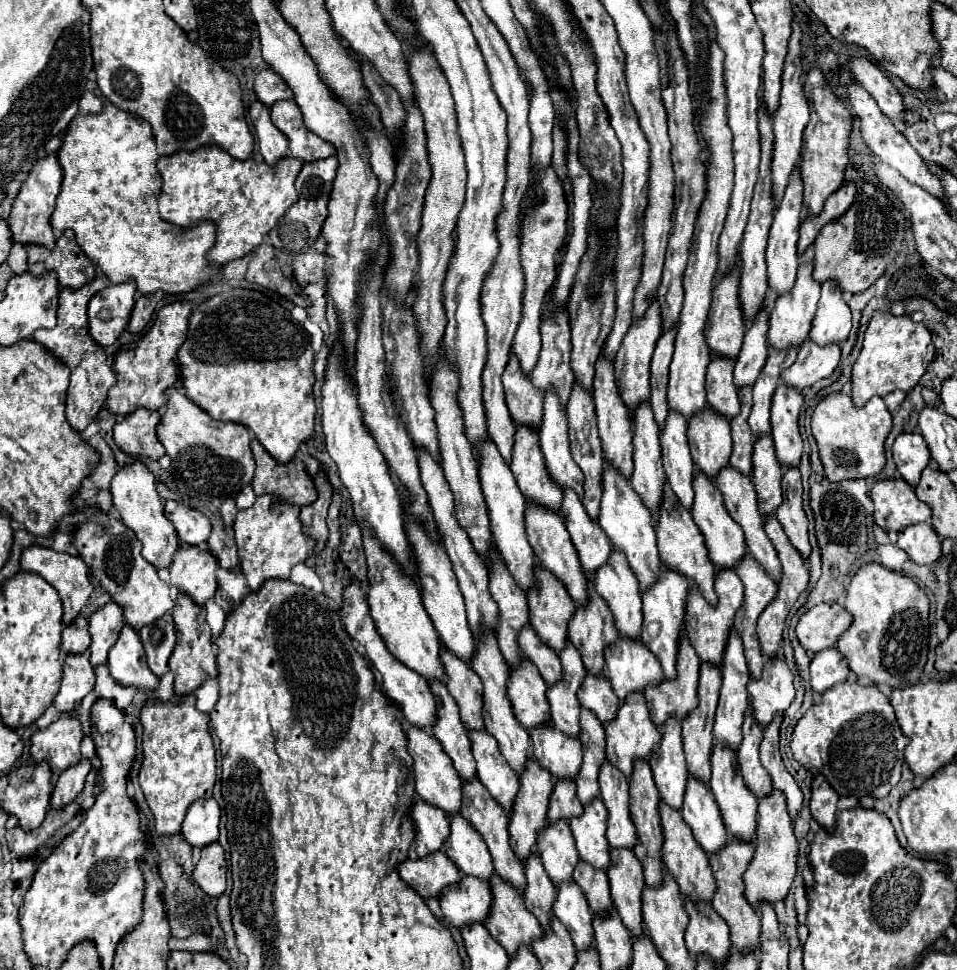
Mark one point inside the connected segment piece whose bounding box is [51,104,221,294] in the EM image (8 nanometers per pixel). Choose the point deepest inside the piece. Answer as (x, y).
(108, 197)

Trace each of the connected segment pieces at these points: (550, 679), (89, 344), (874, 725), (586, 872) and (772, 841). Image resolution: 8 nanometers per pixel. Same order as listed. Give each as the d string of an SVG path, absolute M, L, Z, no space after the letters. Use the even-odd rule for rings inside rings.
M531 626L521 628L521 634L517 636L519 640L519 648L527 654L527 658L539 668L543 680L553 686L561 680L561 662L559 662L559 654L549 648Z
M99 276L79 290L63 288L59 294L57 326L53 330L37 330L33 334L35 342L43 344L57 360L61 360L71 370L71 384L67 390L65 414L67 414L67 422L71 424L71 428L77 430L79 434L85 432L85 428L91 424L91 420L97 416L97 412L103 408L105 398L107 398L107 390L115 384L115 374L107 366L105 350L91 340L89 324L87 324L87 304L89 304L91 296L95 296L105 286L107 286L107 278Z
M841 682L831 690L827 690L821 702L813 704L803 714L803 718L795 724L791 734L791 752L801 766L817 768L839 796L857 796L857 798L863 796L885 798L891 792L891 788L901 778L905 746L907 746L907 738L903 736L897 724L889 698L881 694L877 686L865 686L859 682Z
M579 860L573 872L573 880L581 886L593 914L605 914L605 910L613 904L605 870L597 870L595 866L589 866Z
M773 788L765 798L759 800L755 838L757 838L757 850L749 868L743 874L743 880L745 880L745 898L757 908L761 900L769 904L785 900L797 872L797 866L795 866L797 838L793 832L793 820L789 818L789 812L785 806L785 794L781 794L781 790Z

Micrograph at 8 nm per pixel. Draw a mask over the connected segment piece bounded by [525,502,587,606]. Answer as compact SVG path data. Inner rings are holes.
M525 502L525 530L527 530L527 538L531 542L531 548L539 560L539 564L545 566L547 570L551 570L565 584L571 598L581 606L581 602L587 600L585 598L587 596L587 580L585 580L587 576L581 568L579 556L575 552L575 546L571 542L563 516L549 514L549 510L541 510L541 506L529 506L529 502Z

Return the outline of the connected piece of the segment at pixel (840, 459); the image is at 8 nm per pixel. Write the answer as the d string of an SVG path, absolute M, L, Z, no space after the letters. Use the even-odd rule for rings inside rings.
M829 394L823 398L813 416L811 432L819 446L819 456L823 462L825 476L831 482L873 478L885 466L885 438L891 432L891 414L883 398L873 396L865 406L857 408L847 394Z

